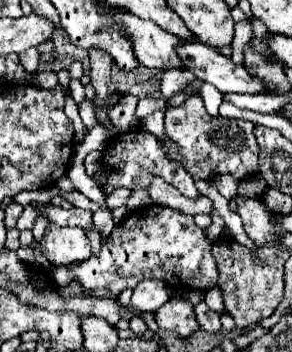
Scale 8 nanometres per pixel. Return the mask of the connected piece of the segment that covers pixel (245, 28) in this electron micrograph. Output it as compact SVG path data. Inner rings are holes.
M247 16L245 20L235 24L235 38L233 38L233 62L243 62L243 46L245 42L251 42L251 18Z

